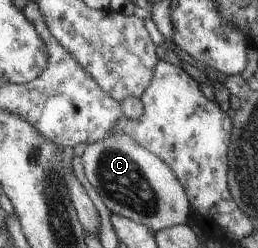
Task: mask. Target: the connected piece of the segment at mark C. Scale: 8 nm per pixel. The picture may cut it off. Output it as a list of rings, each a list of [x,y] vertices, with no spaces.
[[[112,134],[86,144],[80,159],[84,177],[111,213],[145,225],[153,232],[184,224],[192,214],[184,188],[174,172],[150,150],[129,138],[129,135]]]

